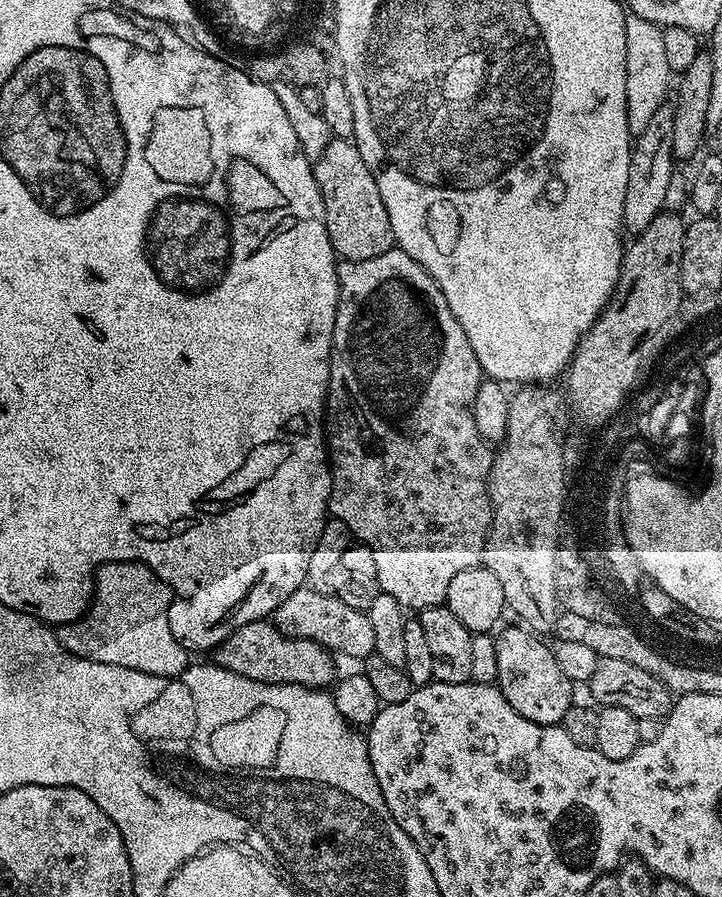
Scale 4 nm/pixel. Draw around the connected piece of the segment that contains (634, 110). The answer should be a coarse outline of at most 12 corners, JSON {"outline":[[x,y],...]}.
{"outline":[[628,12],[626,122],[634,138],[669,99],[664,29]]}

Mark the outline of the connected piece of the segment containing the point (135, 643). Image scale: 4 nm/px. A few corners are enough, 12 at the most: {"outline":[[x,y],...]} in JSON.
{"outline":[[134,560],[104,563],[88,611],[57,627],[88,661],[175,679],[172,588]]}

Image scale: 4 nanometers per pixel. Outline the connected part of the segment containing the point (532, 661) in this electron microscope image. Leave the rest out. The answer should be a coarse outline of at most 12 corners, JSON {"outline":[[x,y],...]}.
{"outline":[[524,626],[496,636],[500,693],[530,722],[574,703],[555,651]]}

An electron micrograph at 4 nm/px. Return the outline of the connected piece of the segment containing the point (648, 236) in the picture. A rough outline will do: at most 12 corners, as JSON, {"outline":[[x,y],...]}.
{"outline":[[667,210],[622,252],[616,289],[566,369],[594,430],[632,355],[676,308],[685,221]]}

